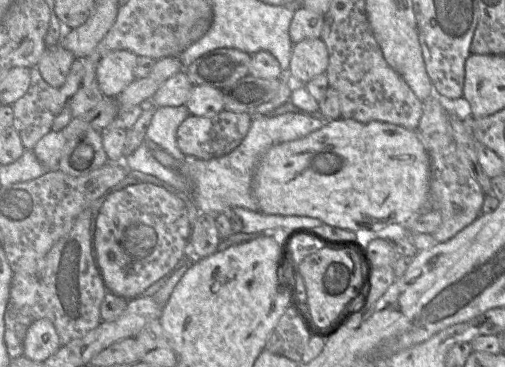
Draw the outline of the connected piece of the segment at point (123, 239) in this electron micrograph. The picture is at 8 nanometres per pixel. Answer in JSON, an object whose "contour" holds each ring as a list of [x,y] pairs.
{"contour":[[[135,183],[109,193],[96,216],[93,233],[96,263],[108,293],[129,301],[141,296],[161,278],[168,277],[183,258],[190,234],[185,203],[165,188]]]}

